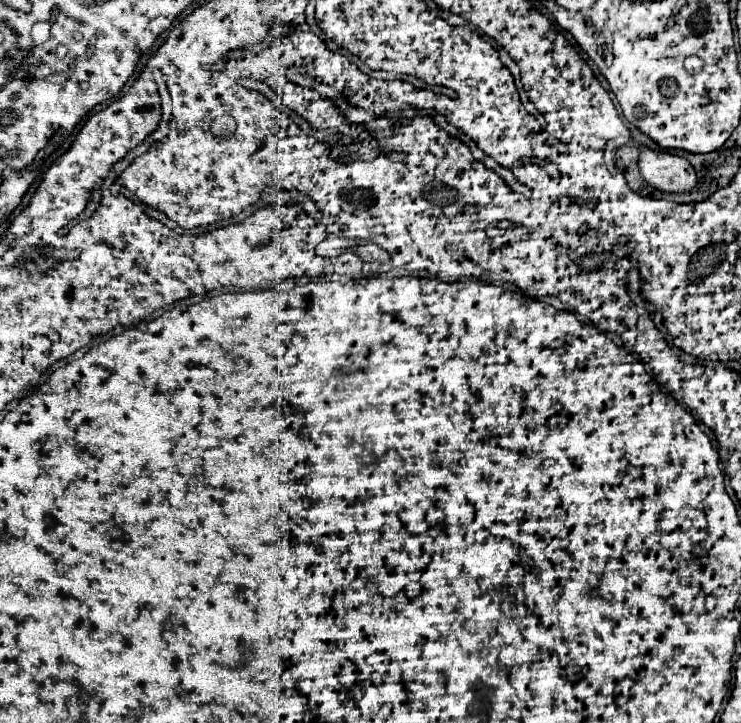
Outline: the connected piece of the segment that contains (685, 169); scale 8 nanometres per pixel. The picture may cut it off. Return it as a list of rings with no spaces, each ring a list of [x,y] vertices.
[[[645,145],[639,149],[639,173],[651,187],[663,193],[689,193],[697,185],[697,173],[685,157],[653,151]]]

